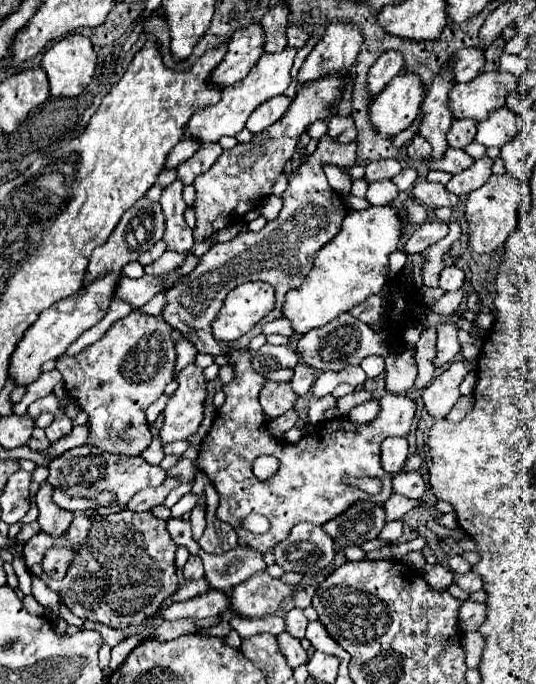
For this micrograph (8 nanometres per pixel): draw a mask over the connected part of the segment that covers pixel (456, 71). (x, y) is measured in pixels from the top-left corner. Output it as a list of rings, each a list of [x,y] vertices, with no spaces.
[[[464,48],[462,52],[456,52],[452,58],[452,64],[448,68],[450,74],[454,74],[454,82],[470,82],[478,76],[478,72],[484,66],[484,52],[478,52],[478,48]]]

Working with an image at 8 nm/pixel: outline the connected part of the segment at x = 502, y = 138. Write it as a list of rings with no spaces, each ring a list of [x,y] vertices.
[[[498,108],[484,122],[478,122],[476,142],[488,146],[504,146],[518,134],[516,116],[508,108]]]

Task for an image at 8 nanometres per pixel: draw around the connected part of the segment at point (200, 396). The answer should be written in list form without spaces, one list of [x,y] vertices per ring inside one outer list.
[[[188,364],[178,374],[178,390],[164,408],[164,422],[158,430],[162,444],[186,440],[196,434],[202,422],[202,402],[206,400],[206,380],[202,368]]]

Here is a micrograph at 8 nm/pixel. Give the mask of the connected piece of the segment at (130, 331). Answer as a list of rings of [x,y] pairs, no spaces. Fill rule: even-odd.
[[[132,310],[126,318],[116,320],[98,342],[84,348],[86,352],[72,358],[60,356],[56,360],[68,396],[88,414],[90,446],[120,456],[140,456],[148,448],[152,432],[144,412],[162,396],[164,386],[172,380],[176,360],[172,332],[162,318]],[[98,410],[106,410],[106,414]]]

